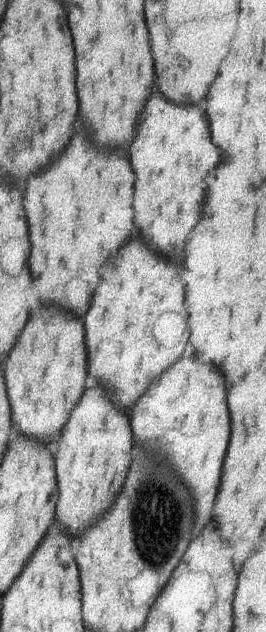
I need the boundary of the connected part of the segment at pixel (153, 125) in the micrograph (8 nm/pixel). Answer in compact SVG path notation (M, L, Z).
M195 104L145 106L137 138L131 146L133 168L137 168L137 226L153 248L183 260L189 234L201 222L205 178L221 162L221 152L211 140L211 126L203 108Z

